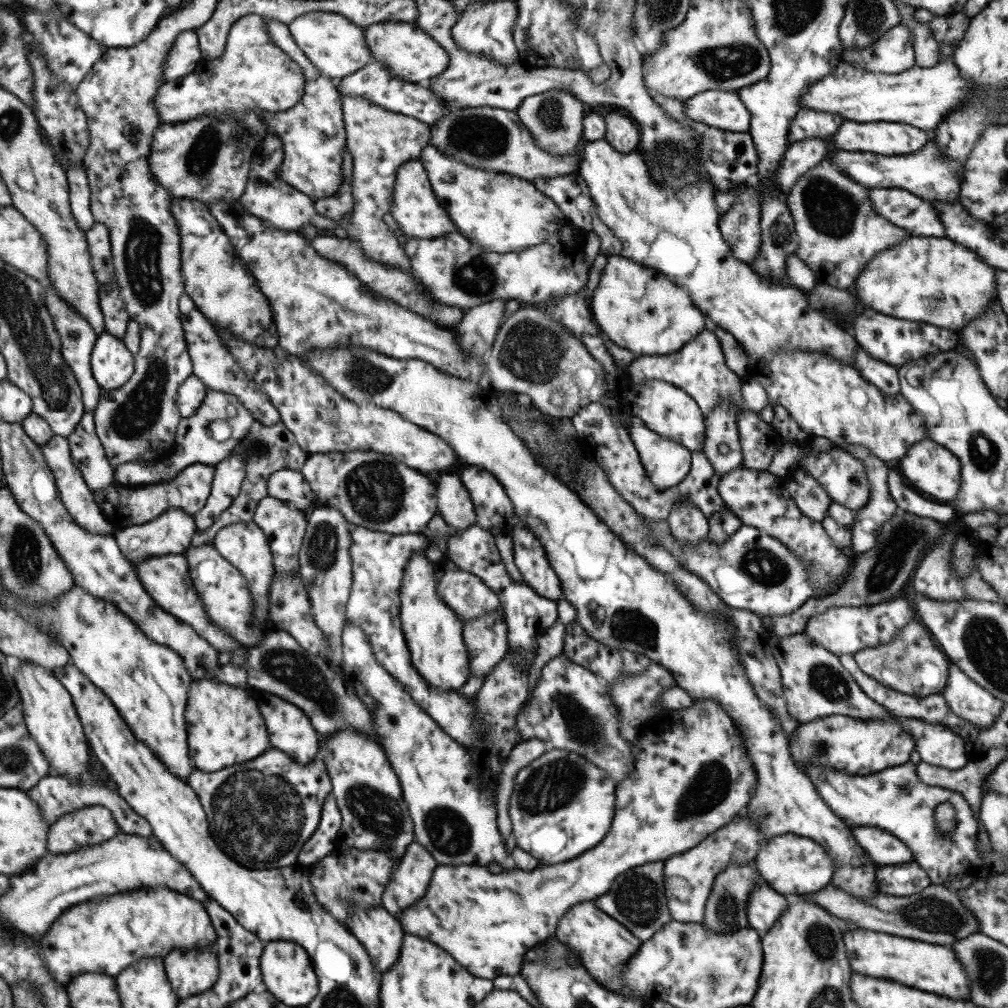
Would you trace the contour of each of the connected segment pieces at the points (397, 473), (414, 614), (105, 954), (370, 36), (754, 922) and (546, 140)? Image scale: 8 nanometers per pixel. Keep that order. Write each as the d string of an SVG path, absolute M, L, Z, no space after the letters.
M368 450L312 454L305 459L301 473L313 497L339 511L353 526L392 535L421 534L436 513L435 482L390 454Z
M416 552L411 555L410 560L406 562L406 567L404 568L399 587L399 602L400 627L405 638L405 645L410 654L410 661L412 662L413 668L417 671L417 674L420 674L421 678L423 678L429 686L432 686L437 690L459 689L470 676L468 669L468 654L462 640L462 624L459 622L457 615L440 599L439 594L436 593L436 578L433 576L432 563L424 556L424 552Z
M163 887L120 892L111 896L102 896L71 906L63 912L45 934L38 940L42 948L42 958L51 979L59 985L67 983L79 972L93 972L115 978L127 966L139 962L142 958L163 958L174 948L197 949L214 946L216 934L214 926L207 916L203 905L185 894Z
M388 21L367 26L363 30L371 61L376 60L386 66L388 73L399 80L422 84L446 69L448 56L445 50L414 24Z
M765 884L755 887L745 902L748 926L756 930L758 935L764 935L781 917L787 904L783 895L775 892L771 887Z
M548 90L541 94L525 97L516 108L516 116L519 122L529 131L531 138L541 150L548 151L554 156L562 156L576 150L576 146L583 142L582 118L583 106L568 90Z

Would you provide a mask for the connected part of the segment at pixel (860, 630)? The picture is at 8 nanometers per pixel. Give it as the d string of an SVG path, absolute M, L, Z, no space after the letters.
M901 597L876 605L838 606L823 610L821 614L812 614L799 633L815 646L821 646L834 655L853 654L861 649L889 643L910 620L914 620L914 615L907 601Z

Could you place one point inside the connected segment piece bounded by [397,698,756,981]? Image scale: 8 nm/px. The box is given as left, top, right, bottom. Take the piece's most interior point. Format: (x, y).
(688, 780)

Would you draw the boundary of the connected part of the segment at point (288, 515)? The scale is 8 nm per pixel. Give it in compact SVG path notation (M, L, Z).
M265 496L255 507L252 521L263 531L271 551L274 572L294 574L298 572L298 552L304 541L307 513L289 507L289 504Z

